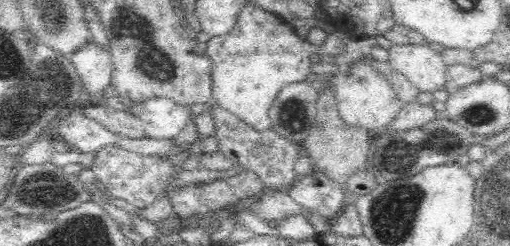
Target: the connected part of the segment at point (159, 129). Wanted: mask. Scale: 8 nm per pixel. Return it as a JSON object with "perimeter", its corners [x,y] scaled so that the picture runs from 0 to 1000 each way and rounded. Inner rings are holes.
{"perimeter":[[[324,394],[286,402],[273,419],[282,541],[310,569],[337,569],[371,492],[371,439]]]}

